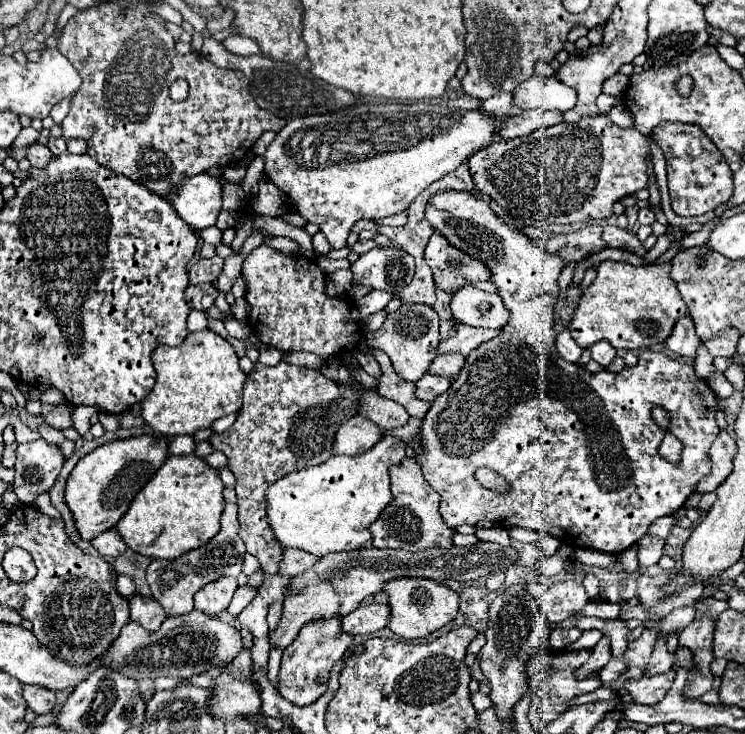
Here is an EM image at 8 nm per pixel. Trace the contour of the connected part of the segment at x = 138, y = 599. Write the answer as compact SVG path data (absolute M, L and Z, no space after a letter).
M132 594L128 598L128 602L130 602L130 618L134 622L142 624L150 632L158 630L158 626L166 618L162 606L158 602L154 602L154 598L146 598L146 596L140 596L140 594Z

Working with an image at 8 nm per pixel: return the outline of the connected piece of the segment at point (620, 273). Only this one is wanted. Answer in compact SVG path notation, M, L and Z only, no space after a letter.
M600 262L598 264L598 274L592 280L592 284L586 288L586 292L580 298L576 316L570 324L572 328L572 338L578 342L582 348L590 348L594 342L608 340L614 348L624 348L624 350L634 350L634 348L652 348L654 344L666 342L666 338L672 334L674 322L682 316L688 314L686 304L682 302L678 288L674 286L674 280L670 278L670 264L648 264L648 266L632 266L632 264L622 264L622 262Z

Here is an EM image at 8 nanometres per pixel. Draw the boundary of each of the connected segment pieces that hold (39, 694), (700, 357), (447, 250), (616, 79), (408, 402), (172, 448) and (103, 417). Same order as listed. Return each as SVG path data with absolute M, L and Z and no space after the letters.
M24 686L24 698L28 708L38 714L48 714L56 706L56 694L42 690L42 686Z
M700 342L698 346L698 354L696 354L696 374L702 378L702 380L710 380L712 376L712 358L704 346L704 342Z
M438 232L432 234L426 246L426 262L434 270L436 286L448 294L476 280L490 280L486 266L448 244L448 240Z
M614 74L614 76L610 76L610 78L604 82L602 92L620 98L620 96L624 96L624 92L628 90L628 82L630 82L628 76L624 76L624 74Z
M374 350L374 358L378 360L378 364L382 368L382 376L378 380L378 394L402 404L410 416L416 416L422 420L426 416L426 412L430 410L430 404L418 402L418 398L414 398L414 384L396 374L388 354Z
M174 436L168 444L168 452L178 456L178 454L192 454L196 448L196 442L192 436Z
M100 412L100 424L108 430L108 432L116 432L120 428L120 418L114 414L104 414Z

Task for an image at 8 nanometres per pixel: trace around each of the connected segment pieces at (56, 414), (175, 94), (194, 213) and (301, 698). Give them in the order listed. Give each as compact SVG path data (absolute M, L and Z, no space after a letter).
M60 404L60 406L56 406L52 412L48 412L46 416L46 422L50 424L50 426L54 426L54 428L58 428L58 430L64 430L64 428L70 428L72 426L72 422L70 422L70 410L64 406L64 404Z
M178 79L169 88L170 97L176 101L182 101L187 98L189 86L186 80Z
M196 174L172 186L166 200L186 224L202 230L216 224L222 208L222 186L218 178L210 174Z
M340 616L330 618L326 622L312 622L310 626L302 628L302 634L298 634L298 642L292 642L290 648L286 648L282 654L282 666L278 672L278 692L296 706L314 704L326 692L330 670L344 656L350 644L352 636L342 634L340 630Z

